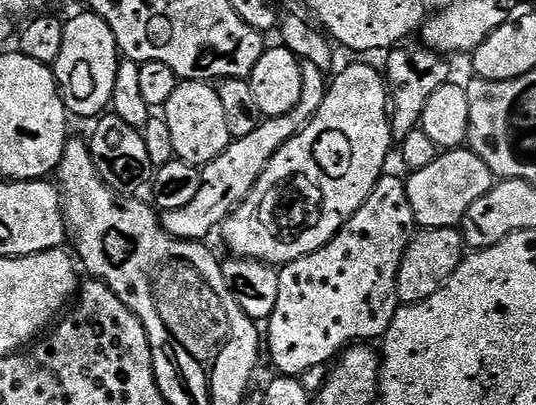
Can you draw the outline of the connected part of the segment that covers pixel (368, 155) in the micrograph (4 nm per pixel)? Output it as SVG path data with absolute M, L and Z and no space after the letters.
M349 66L334 82L332 79L328 83L325 91L323 104L317 109L317 114L314 118L295 137L287 140L287 144L283 144L283 148L279 148L279 152L275 152L275 156L269 161L267 168L259 176L255 188L234 208L232 214L225 221L225 225L220 227L219 234L225 237L225 246L230 250L228 253L239 258L255 258L258 262L265 262L268 266L280 268L290 264L300 263L302 260L312 256L319 248L330 245L336 239L333 237L336 234L338 237L344 231L346 222L356 215L357 209L364 204L367 196L371 196L375 184L381 179L382 173L386 169L385 161L389 158L389 149L392 146L394 149L395 146L390 110L391 94L387 89L387 83L382 71L378 67L376 70L373 66Z

